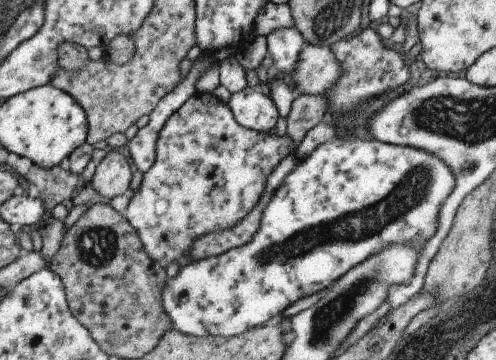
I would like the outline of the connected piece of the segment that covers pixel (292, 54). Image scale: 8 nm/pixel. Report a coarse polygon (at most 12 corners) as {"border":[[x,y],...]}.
{"border":[[291,25],[270,30],[266,51],[272,74],[292,88],[299,51],[305,45]]}

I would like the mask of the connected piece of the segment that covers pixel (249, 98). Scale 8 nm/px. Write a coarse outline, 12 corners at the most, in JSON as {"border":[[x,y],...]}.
{"border":[[245,87],[228,100],[237,124],[271,130],[279,114],[271,97]]}

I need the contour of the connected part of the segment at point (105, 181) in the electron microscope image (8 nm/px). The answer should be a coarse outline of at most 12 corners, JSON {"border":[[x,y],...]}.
{"border":[[108,149],[89,183],[99,196],[129,193],[125,157]]}

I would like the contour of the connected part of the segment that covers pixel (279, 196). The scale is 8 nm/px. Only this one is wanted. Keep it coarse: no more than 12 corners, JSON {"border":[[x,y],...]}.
{"border":[[335,133],[246,245],[166,280],[172,328],[241,334],[438,229],[451,169]]}

